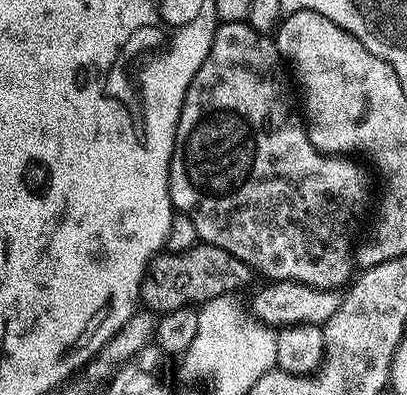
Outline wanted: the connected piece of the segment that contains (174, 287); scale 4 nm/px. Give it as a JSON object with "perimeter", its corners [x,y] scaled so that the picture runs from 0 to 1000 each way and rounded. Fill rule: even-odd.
{"perimeter":[[[494,613],[464,635],[386,646],[354,701],[344,754],[361,785],[400,792],[450,777],[482,777],[514,767],[538,747],[580,742],[570,737],[595,734],[619,704],[624,704],[619,678],[585,661],[585,651],[526,620]]]}

